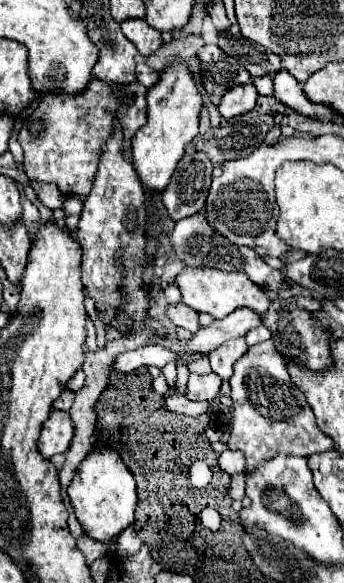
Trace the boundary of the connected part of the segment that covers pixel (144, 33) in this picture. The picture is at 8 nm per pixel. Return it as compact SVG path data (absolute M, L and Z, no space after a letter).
M126 19L122 25L122 33L136 45L140 55L152 55L162 45L162 33L150 29L144 19Z

